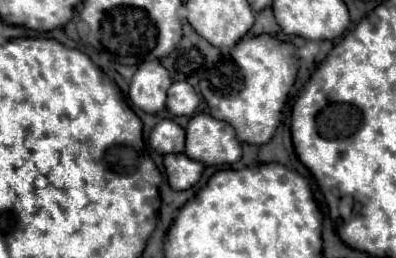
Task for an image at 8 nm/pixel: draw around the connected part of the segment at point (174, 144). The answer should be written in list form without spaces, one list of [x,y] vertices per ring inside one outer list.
[[[163,119],[153,127],[149,145],[161,155],[181,153],[185,149],[185,131],[173,119]]]

